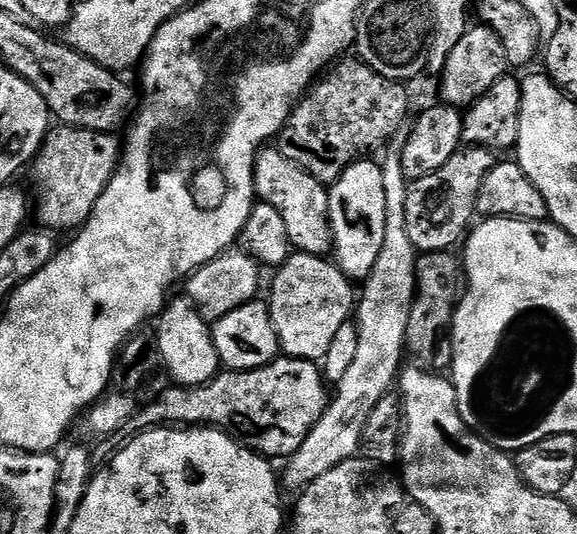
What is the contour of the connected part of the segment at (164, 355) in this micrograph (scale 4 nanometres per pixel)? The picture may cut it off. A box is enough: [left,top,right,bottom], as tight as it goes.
[155,297,223,386]

